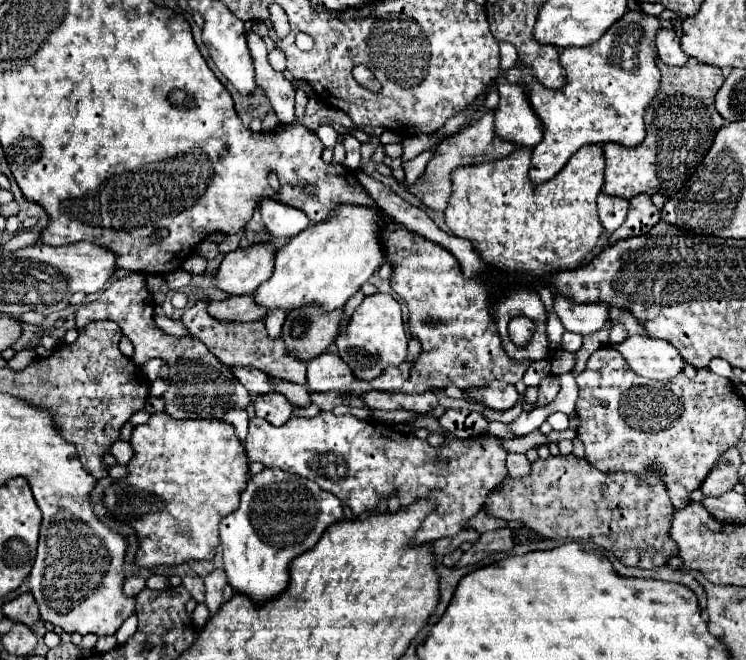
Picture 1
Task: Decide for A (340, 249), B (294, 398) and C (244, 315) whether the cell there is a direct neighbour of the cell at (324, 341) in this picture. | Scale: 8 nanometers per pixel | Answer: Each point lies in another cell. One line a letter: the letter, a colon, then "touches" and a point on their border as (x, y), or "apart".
A: touches (315, 305)
B: apart
C: apart

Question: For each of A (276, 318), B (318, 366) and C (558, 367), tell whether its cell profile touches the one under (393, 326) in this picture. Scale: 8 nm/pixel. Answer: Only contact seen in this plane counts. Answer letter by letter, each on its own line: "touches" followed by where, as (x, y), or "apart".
A: apart
B: touches (346, 364)
C: apart

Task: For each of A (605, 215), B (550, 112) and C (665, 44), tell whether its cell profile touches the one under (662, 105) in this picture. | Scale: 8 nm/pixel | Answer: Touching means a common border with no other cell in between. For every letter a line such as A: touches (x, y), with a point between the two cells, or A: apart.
A: touches (615, 196)
B: touches (643, 114)
C: touches (672, 65)

